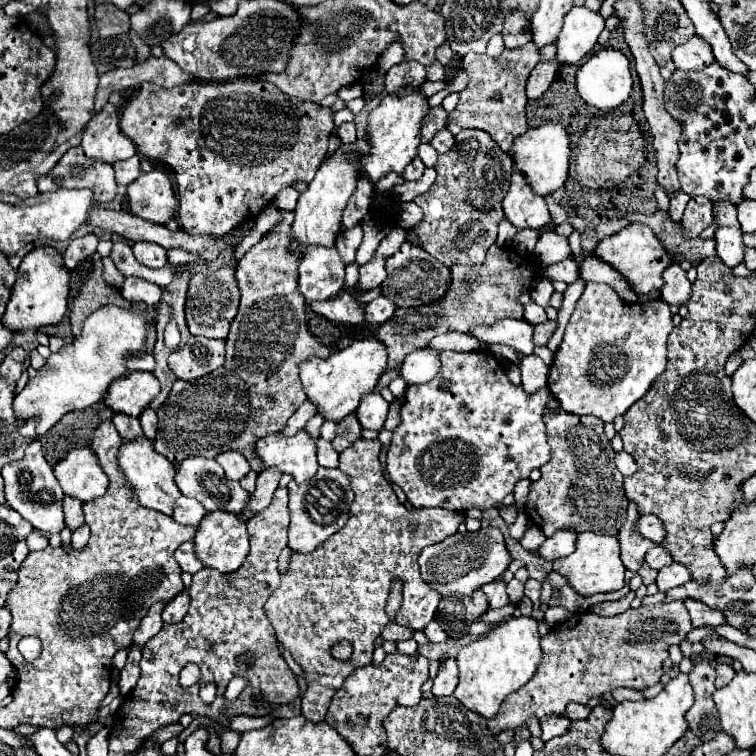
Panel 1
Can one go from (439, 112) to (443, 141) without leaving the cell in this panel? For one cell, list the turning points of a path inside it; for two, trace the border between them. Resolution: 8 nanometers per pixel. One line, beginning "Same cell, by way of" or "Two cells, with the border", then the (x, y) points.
Two cells, with the border (429, 143), (431, 142), (431, 139), (435, 136), (435, 133), (438, 133), (441, 129), (445, 128)

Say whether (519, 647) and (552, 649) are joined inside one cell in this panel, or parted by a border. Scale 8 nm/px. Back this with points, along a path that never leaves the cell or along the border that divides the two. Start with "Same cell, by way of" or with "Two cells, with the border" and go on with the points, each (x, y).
Two cells, with the border (487, 720), (492, 719), (499, 712), (501, 703), (511, 693), (518, 691), (535, 674), (543, 658), (541, 651), (542, 638)

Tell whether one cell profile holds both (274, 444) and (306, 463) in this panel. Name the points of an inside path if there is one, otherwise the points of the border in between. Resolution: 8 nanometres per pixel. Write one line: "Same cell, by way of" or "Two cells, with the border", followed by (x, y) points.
Same cell, by way of (288, 456)

